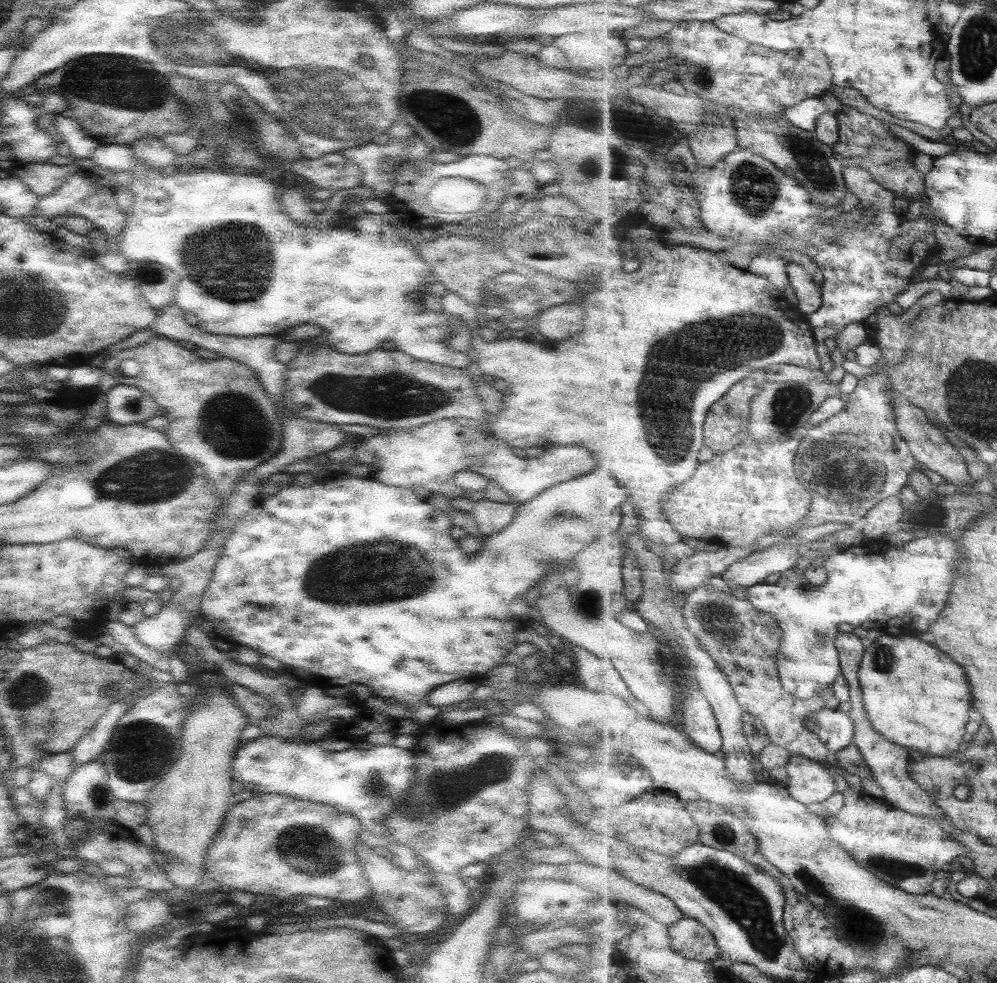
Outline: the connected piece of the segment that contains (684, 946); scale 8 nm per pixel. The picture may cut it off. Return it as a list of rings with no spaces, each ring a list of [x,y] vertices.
[[[686,917],[671,928],[672,945],[676,952],[684,954],[692,960],[720,960],[722,951],[716,941],[716,935],[706,925],[698,920]]]

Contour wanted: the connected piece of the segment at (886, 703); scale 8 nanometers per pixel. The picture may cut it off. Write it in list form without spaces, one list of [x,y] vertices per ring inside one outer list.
[[[908,634],[888,635],[868,643],[860,671],[866,712],[875,730],[890,742],[908,750],[918,750],[924,756],[952,758],[966,743],[966,728],[970,722],[972,688],[966,670],[946,652]]]

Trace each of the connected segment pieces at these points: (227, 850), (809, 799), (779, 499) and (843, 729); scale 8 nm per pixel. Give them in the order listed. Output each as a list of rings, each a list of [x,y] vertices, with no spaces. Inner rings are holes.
[[[255,794],[243,802],[231,804],[229,811],[225,814],[221,829],[214,836],[214,840],[207,850],[205,860],[206,879],[213,878],[220,882],[222,888],[226,887],[230,890],[245,891],[253,894],[270,894],[278,896],[278,898],[288,898],[288,900],[293,900],[292,896],[298,894],[298,896],[302,896],[302,899],[306,897],[323,897],[338,900],[342,903],[356,904],[356,902],[362,902],[364,898],[368,898],[368,896],[373,894],[370,882],[355,849],[357,842],[359,842],[360,833],[360,820],[351,814],[340,814],[333,806],[329,806],[329,804],[292,798],[283,794]]]
[[[791,754],[786,767],[790,777],[788,789],[796,800],[807,805],[824,803],[837,793],[836,780],[820,761]]]
[[[748,439],[742,445],[717,453],[709,462],[700,464],[698,474],[667,498],[668,520],[683,537],[750,550],[764,536],[776,532],[796,537],[797,530],[809,515],[813,498],[802,486],[796,462],[802,441],[762,445]]]
[[[824,707],[811,712],[805,723],[829,746],[832,754],[848,748],[855,739],[855,720],[850,712],[844,712],[839,707]]]

